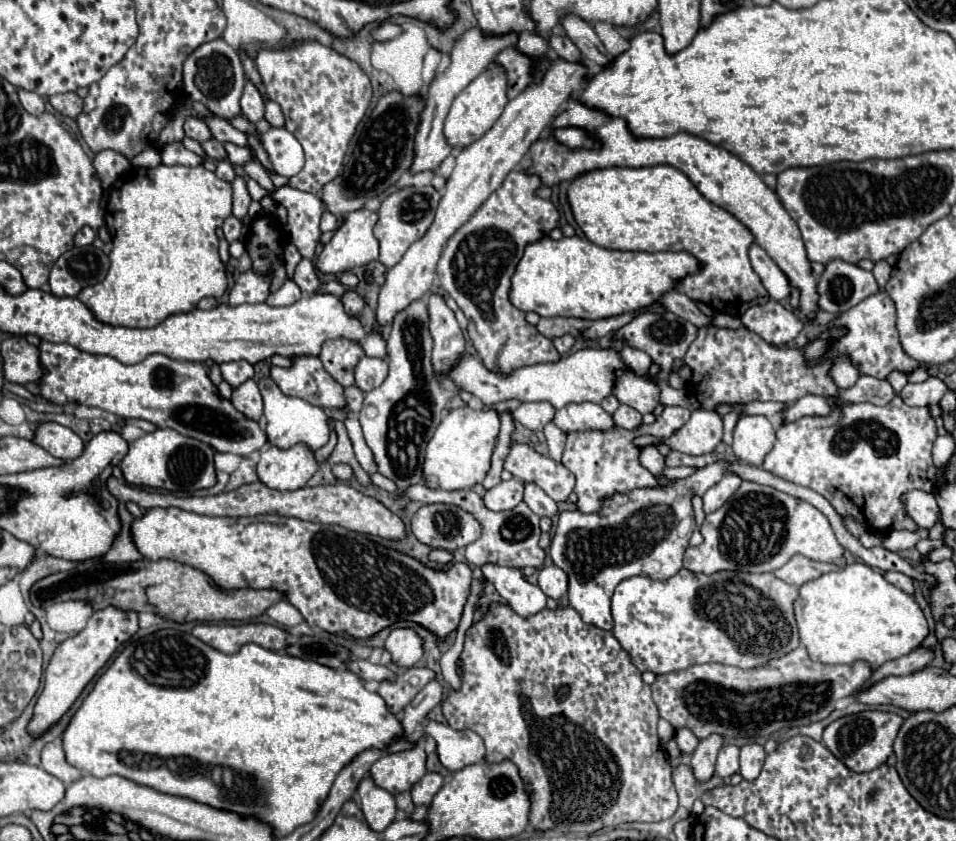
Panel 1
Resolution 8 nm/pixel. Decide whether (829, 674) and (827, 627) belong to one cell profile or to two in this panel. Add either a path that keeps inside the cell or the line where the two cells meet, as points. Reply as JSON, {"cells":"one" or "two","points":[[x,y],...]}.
{"cells":"two","points":[[801,645],[805,646],[809,657],[813,661],[826,663],[827,665],[853,665],[854,662],[864,661],[868,662],[871,666],[872,672]]}

